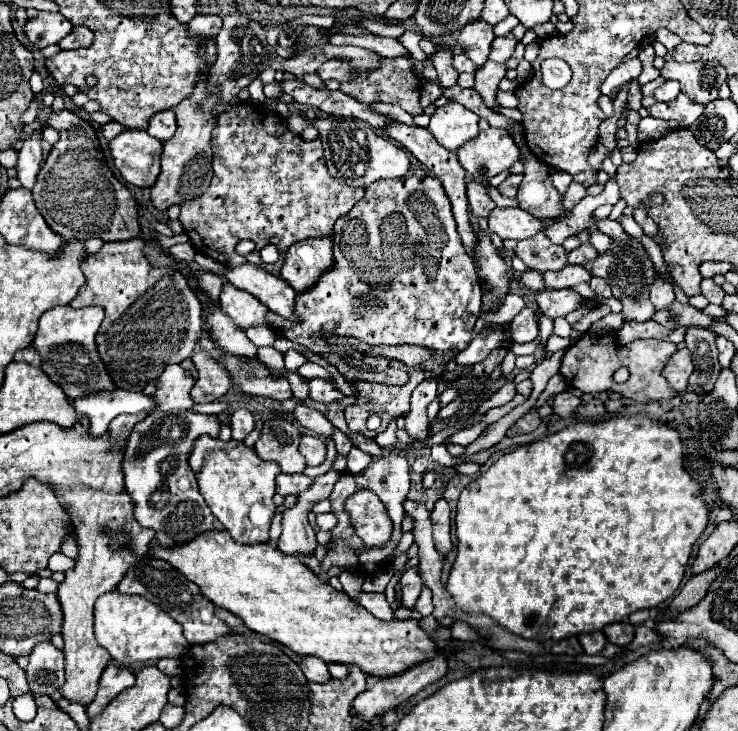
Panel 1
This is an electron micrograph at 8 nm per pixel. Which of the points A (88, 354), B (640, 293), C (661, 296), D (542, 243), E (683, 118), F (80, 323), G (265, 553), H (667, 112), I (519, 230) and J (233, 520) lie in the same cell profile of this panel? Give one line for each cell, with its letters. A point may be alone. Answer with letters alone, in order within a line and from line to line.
A F
B
C
D
E H
G
I
J

